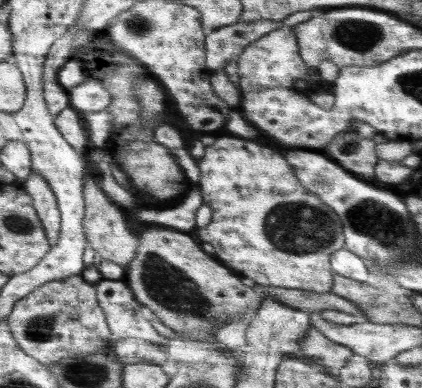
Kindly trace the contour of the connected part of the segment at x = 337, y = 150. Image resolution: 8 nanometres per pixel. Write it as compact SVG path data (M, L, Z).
M349 129L341 133L339 137L335 135L329 145L325 147L337 163L349 171L353 171L357 177L363 177L365 181L377 181L375 179L375 165L378 157L375 148L377 143L369 138L357 135L355 130Z

